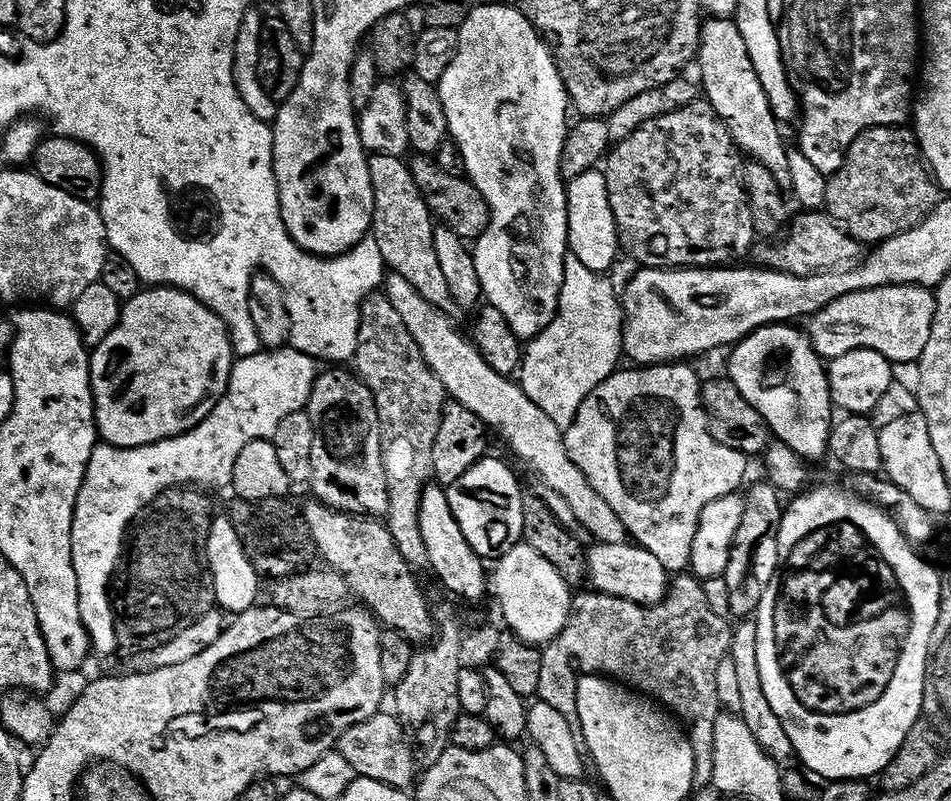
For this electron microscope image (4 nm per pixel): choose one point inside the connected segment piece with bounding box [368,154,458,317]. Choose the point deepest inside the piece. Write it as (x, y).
(402, 224)

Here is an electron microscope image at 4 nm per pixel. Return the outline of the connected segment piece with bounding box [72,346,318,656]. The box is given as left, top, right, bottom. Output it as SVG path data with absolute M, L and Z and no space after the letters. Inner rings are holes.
M285 346L279 350L259 350L253 356L244 354L239 357L232 365L232 377L228 383L226 394L218 402L216 409L210 414L210 418L206 418L194 430L190 430L181 436L175 436L169 440L163 440L157 444L147 444L146 446L138 446L137 448L115 448L113 444L103 442L97 443L94 454L90 458L90 466L86 470L86 478L82 482L82 490L76 499L76 509L74 510L74 522L72 523L72 561L74 562L74 570L78 574L78 598L80 599L80 613L82 614L82 623L88 631L88 642L93 653L96 652L100 656L108 656L112 651L117 651L116 643L116 613L112 607L112 596L110 588L104 585L104 580L100 576L88 576L88 572L109 572L115 573L119 569L121 559L126 547L126 537L130 531L130 525L135 521L136 517L143 512L144 507L150 502L154 502L154 498L158 498L168 488L178 488L181 486L208 486L204 484L213 484L214 487L225 487L226 482L232 478L232 464L238 462L238 454L242 454L242 450L246 450L246 446L250 446L250 442L255 440L272 440L276 435L278 426L282 426L282 418L290 418L290 414L295 412L303 412L308 407L308 400L312 397L312 387L316 385L316 377L318 375L317 361L310 359L306 354L297 352L291 346Z

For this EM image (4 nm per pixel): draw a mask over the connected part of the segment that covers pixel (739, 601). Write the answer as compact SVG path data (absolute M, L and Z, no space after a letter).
M761 482L752 489L747 489L744 496L744 513L742 514L742 526L738 526L738 534L734 534L732 539L732 549L730 550L730 562L726 566L723 577L726 582L726 590L730 590L730 610L732 616L736 618L755 617L756 611L760 608L760 603L764 597L765 585L760 584L756 576L752 576L752 555L756 552L756 547L764 539L771 537L780 527L780 520L784 517L786 504L781 493L776 491L773 484Z

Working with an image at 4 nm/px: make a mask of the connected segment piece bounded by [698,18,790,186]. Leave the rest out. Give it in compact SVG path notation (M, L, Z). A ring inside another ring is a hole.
M712 18L701 27L698 65L702 92L706 103L718 114L718 118L728 128L737 148L748 160L757 160L766 170L778 178L778 182L790 185L789 145L784 145L784 136L780 133L781 121L777 120L758 74L754 74L754 62L750 62L750 53L746 50L746 41L738 34L738 26L732 18Z

